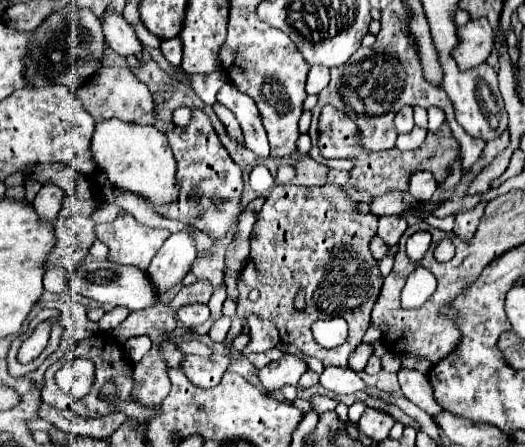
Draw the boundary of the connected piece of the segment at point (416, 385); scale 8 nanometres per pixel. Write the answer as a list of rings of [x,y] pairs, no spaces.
[[[400,369],[398,371],[398,381],[400,381],[402,393],[406,395],[406,399],[416,403],[422,411],[426,411],[432,417],[434,417],[434,413],[442,413],[442,407],[434,399],[434,391],[432,391],[432,385],[430,385],[426,375],[422,375],[418,371]]]

